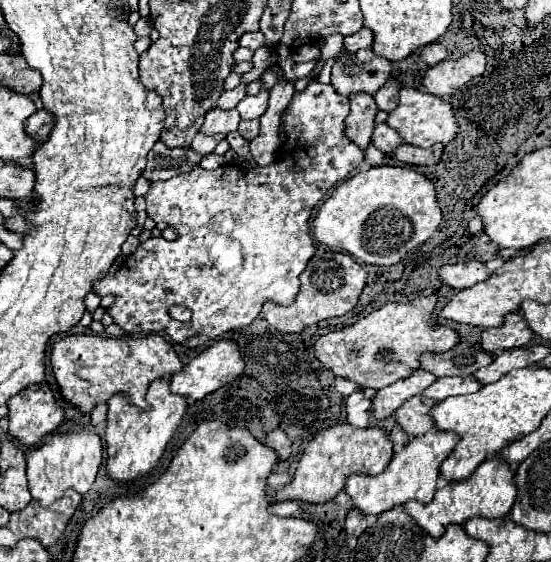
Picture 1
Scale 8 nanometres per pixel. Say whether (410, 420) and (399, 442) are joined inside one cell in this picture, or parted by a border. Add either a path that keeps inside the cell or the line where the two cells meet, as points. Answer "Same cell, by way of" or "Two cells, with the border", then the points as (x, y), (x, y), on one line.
Two cells, with the border (397, 424), (400, 424), (404, 428), (404, 431), (410, 437)

